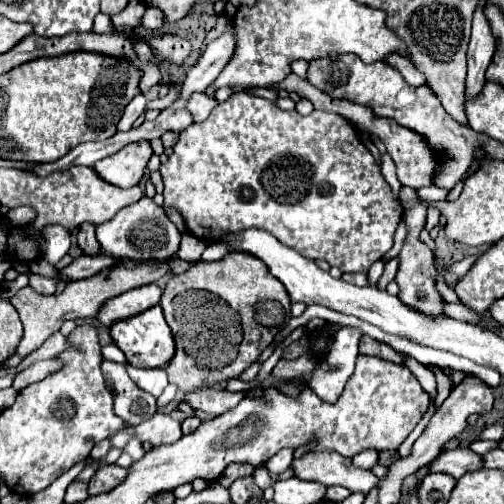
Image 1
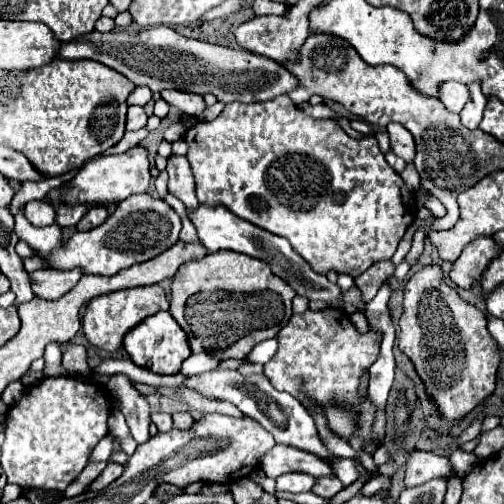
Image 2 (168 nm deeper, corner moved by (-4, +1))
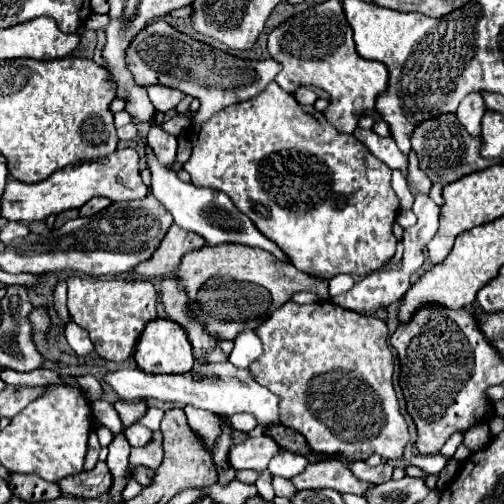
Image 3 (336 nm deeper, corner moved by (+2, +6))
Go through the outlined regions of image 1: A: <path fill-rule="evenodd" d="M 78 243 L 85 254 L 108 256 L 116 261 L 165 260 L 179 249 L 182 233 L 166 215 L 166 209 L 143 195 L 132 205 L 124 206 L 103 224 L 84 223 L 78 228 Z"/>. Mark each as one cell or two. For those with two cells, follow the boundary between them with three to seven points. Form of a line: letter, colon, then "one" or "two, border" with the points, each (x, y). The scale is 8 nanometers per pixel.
A: two, border (96, 225), (95, 239), (100, 252)

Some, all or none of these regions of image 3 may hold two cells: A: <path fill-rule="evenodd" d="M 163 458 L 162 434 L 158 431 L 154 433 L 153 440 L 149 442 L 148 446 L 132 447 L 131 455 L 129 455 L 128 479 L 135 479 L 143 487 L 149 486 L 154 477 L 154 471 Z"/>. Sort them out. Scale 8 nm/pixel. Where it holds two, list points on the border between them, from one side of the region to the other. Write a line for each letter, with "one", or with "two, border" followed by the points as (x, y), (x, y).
A: two, border (153, 471), (149, 467), (138, 465), (130, 473), (132, 477)

